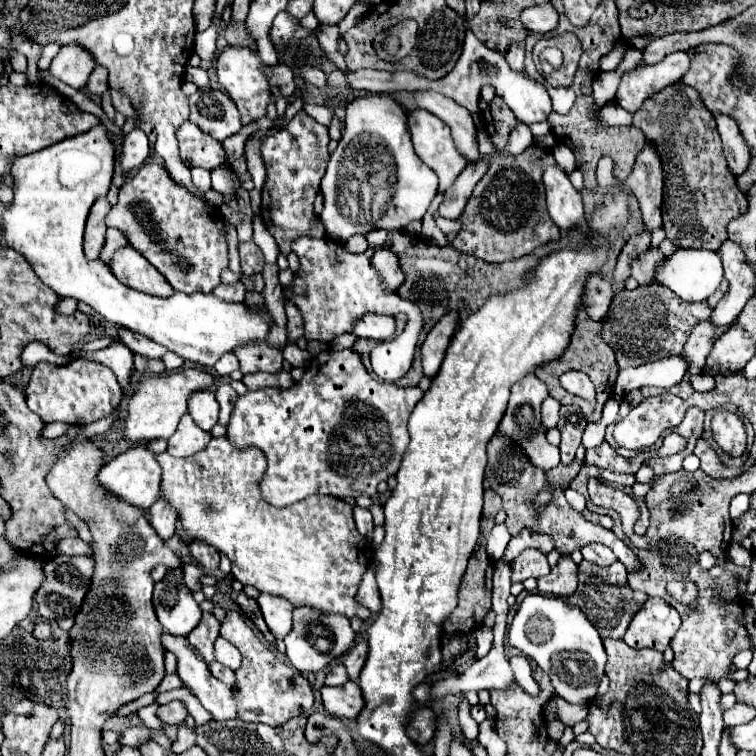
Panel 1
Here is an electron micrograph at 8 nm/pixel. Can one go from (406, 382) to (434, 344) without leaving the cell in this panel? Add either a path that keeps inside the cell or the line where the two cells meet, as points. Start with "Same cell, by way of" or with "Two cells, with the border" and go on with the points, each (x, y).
Two cells, with the border (419, 350), (423, 377)

